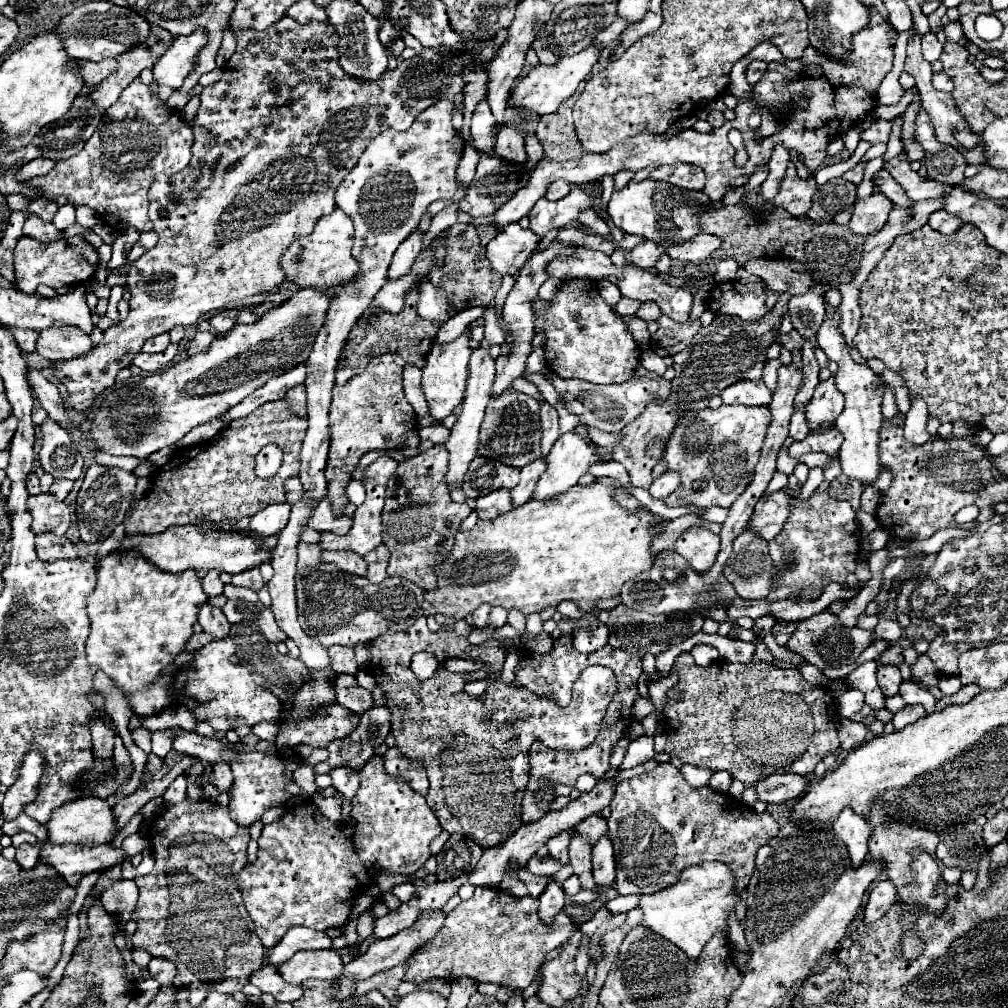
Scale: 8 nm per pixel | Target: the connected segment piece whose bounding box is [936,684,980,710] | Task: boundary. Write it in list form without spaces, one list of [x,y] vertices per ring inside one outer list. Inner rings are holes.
[[[977,684],[962,686],[956,694],[944,696],[942,700],[938,700],[938,702],[936,702],[936,710],[942,710],[942,708],[946,708],[948,705],[966,704],[966,702],[970,702],[978,692],[980,692],[980,687]]]

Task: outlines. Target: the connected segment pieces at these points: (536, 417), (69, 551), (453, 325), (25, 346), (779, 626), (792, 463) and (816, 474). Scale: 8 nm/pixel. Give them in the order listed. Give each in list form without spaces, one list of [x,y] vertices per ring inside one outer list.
[[[506,390],[500,396],[492,396],[486,408],[486,416],[480,428],[478,456],[498,460],[512,468],[524,468],[532,460],[542,458],[540,454],[540,402],[516,390]]]
[[[38,534],[36,536],[36,554],[42,562],[54,562],[60,558],[78,558],[78,548],[66,536]]]
[[[476,306],[476,308],[466,308],[464,312],[458,312],[454,318],[450,318],[438,332],[434,344],[446,344],[446,342],[452,342],[456,340],[466,328],[470,322],[478,320],[484,316],[484,310],[486,306]]]
[[[16,328],[16,330],[12,330],[12,332],[14,332],[16,342],[18,342],[18,346],[20,346],[22,352],[34,352],[38,332],[32,332],[32,330],[20,330],[20,328]]]
[[[776,620],[776,624],[772,626],[772,634],[776,638],[776,642],[780,646],[786,648],[788,644],[788,636],[792,636],[792,632],[796,630],[796,622],[784,622],[784,620]]]
[[[788,436],[779,451],[777,458],[777,471],[782,472],[786,475],[792,474],[796,465],[799,463],[796,459],[789,458],[788,455],[788,449],[793,443],[793,438]]]
[[[812,468],[808,482],[802,486],[802,498],[800,498],[800,500],[808,500],[808,496],[822,484],[822,480],[824,480],[822,468]]]

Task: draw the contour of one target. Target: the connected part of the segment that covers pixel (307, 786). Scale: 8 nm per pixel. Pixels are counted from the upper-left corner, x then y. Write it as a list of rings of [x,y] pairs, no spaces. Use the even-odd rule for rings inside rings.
[[[301,765],[294,773],[295,783],[302,788],[304,796],[312,796],[316,792],[316,784],[314,784],[314,768],[308,765]]]

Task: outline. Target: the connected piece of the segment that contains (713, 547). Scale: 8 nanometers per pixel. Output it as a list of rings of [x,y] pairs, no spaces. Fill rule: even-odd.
[[[694,524],[676,540],[674,550],[688,560],[696,572],[708,572],[720,550],[720,536],[708,528]]]

